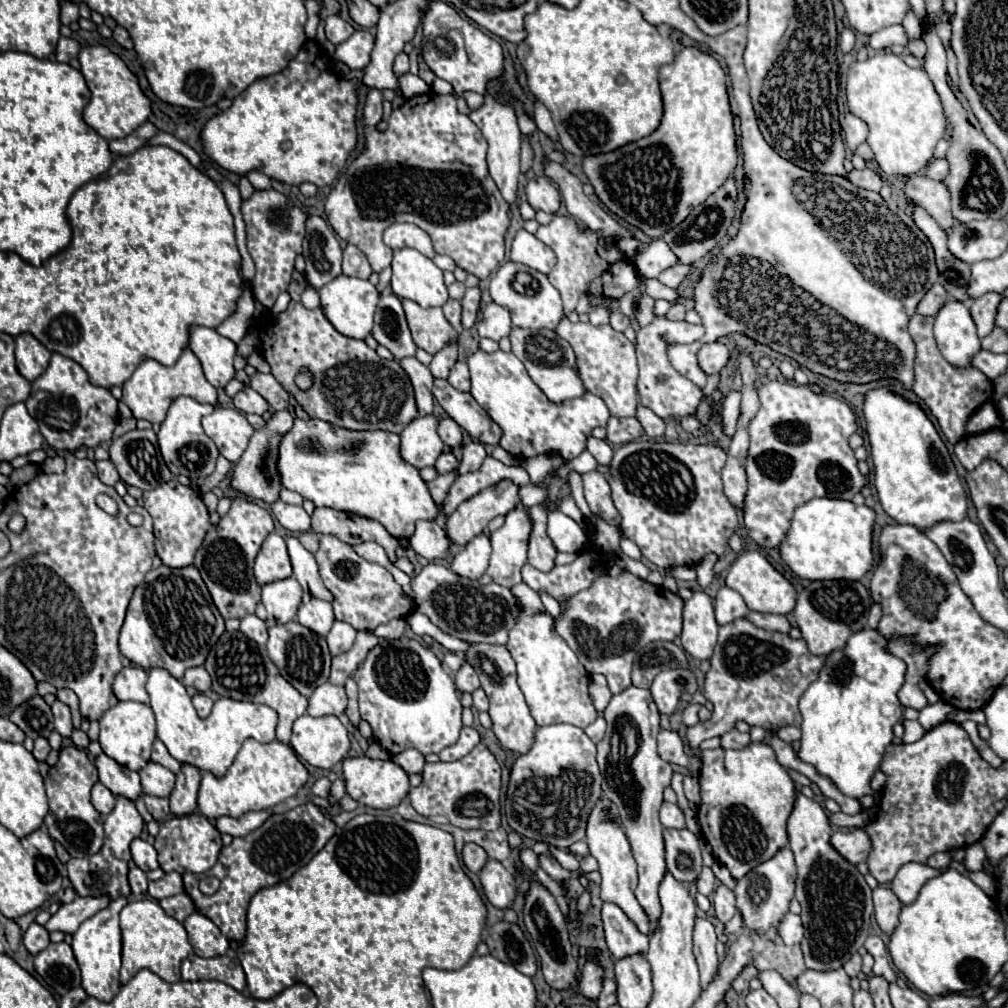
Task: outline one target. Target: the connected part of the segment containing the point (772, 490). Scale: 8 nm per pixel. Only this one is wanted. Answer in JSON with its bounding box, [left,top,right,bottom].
[744,380,864,548]

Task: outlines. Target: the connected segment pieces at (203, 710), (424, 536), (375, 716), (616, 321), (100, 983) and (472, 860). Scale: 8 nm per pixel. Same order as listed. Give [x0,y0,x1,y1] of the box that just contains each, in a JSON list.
[[192,694,212,718],[410,520,450,560],[354,638,462,754],[610,312,630,332],[72,896,128,1002],[462,844,488,872]]

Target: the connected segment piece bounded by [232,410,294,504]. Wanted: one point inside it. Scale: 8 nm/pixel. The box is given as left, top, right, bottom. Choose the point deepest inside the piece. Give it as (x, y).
(255, 475)

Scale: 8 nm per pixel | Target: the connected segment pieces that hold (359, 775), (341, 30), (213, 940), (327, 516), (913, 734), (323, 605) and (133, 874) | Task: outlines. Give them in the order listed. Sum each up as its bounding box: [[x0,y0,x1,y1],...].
[[342,756,410,808],[324,16,354,44],[184,912,228,958],[312,508,398,564],[902,720,926,744],[298,594,334,636],[128,862,148,898]]

